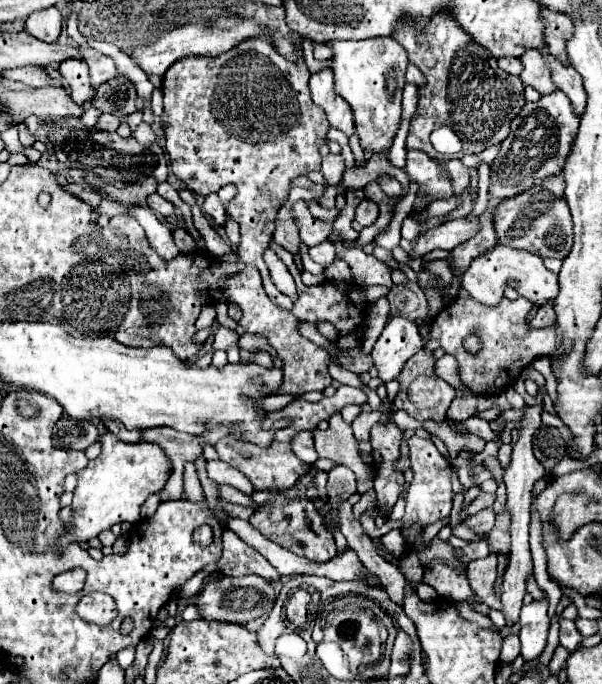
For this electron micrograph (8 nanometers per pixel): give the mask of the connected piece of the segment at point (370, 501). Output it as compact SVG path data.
M371 489L371 491L367 491L367 493L361 495L361 501L359 501L357 505L353 505L353 513L355 513L355 517L359 519L365 509L373 509L373 507L375 507L375 493L373 493L373 489Z

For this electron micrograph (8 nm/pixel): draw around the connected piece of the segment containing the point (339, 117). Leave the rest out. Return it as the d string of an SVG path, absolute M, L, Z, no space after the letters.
M325 69L321 73L311 75L309 87L311 87L313 103L319 105L325 111L331 127L343 131L345 135L353 135L355 133L353 113L351 113L349 105L343 101L343 97L339 97L333 91L333 73L331 73L331 69Z

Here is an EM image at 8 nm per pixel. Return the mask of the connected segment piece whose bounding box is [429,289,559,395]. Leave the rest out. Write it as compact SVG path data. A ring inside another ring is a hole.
M461 289L459 295L449 305L445 305L443 311L433 319L433 323L429 325L429 337L437 339L445 353L453 355L459 361L461 379L475 395L495 395L505 391L519 377L519 373L529 363L533 363L533 359L549 355L559 345L555 327L529 329L525 321L529 307L533 307L531 301L525 301L523 297L515 301L503 297L499 305L487 307L479 301L473 301L473 297L469 297L469 293ZM469 333L477 333L483 341L483 349L477 355L467 353L463 347L463 339Z

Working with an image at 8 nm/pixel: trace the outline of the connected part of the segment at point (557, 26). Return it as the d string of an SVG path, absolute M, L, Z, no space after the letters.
M541 7L541 15L545 19L545 41L547 41L547 49L553 55L559 55L565 65L571 65L567 53L565 53L565 37L569 37L569 29L573 29L569 17L561 15L561 13L553 13L547 7Z

